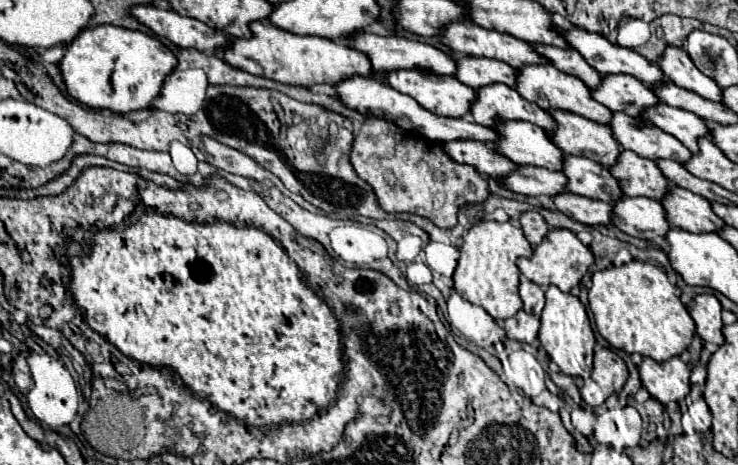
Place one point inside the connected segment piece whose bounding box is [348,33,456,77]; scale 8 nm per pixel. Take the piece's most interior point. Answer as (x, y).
(386, 53)

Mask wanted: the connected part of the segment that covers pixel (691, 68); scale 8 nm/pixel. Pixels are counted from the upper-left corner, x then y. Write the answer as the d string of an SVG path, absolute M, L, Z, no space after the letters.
M678 47L666 49L666 53L658 65L666 73L666 77L672 83L676 83L678 87L694 91L694 93L698 93L710 101L722 101L722 89L718 87L718 83L714 79L706 77L690 61L690 57L684 49L678 49Z

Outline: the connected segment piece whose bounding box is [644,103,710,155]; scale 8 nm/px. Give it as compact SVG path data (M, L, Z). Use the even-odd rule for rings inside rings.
M656 105L654 109L648 109L644 117L660 127L662 131L674 135L678 141L682 141L694 155L698 153L698 139L710 135L710 127L706 121L690 111L672 107L672 105Z

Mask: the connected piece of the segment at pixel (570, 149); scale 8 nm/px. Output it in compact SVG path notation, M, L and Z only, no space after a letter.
M566 111L550 113L558 121L558 129L550 133L564 153L588 157L604 167L616 165L622 145L616 141L610 125L600 125Z

